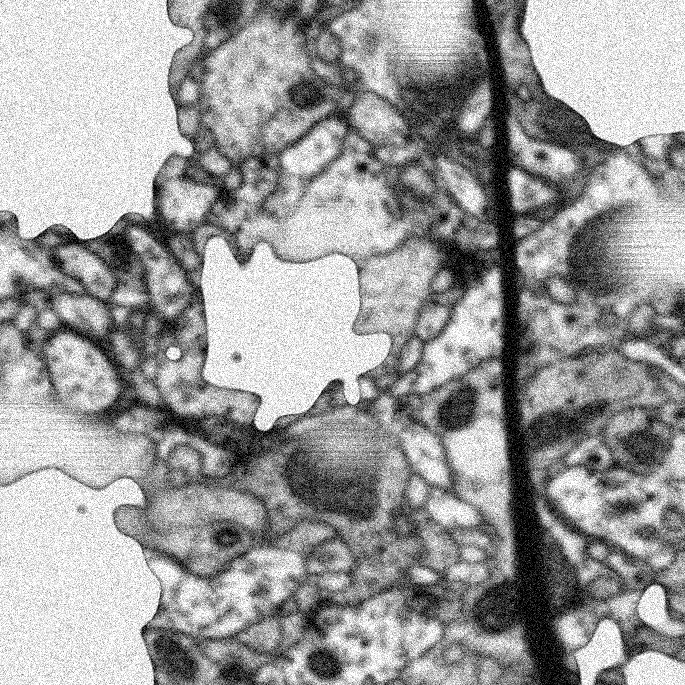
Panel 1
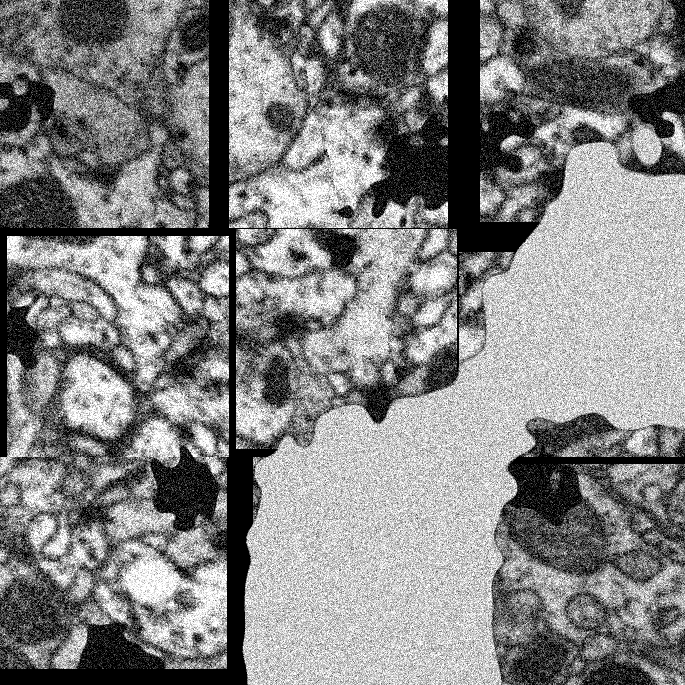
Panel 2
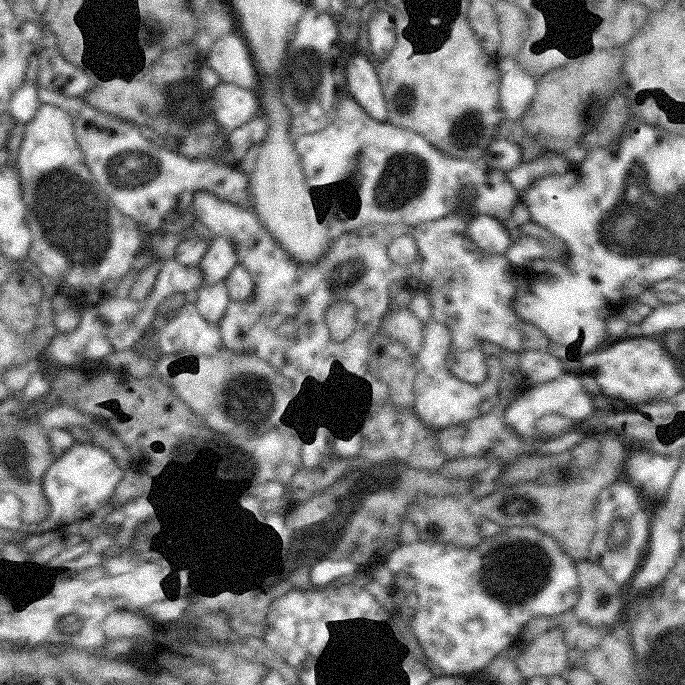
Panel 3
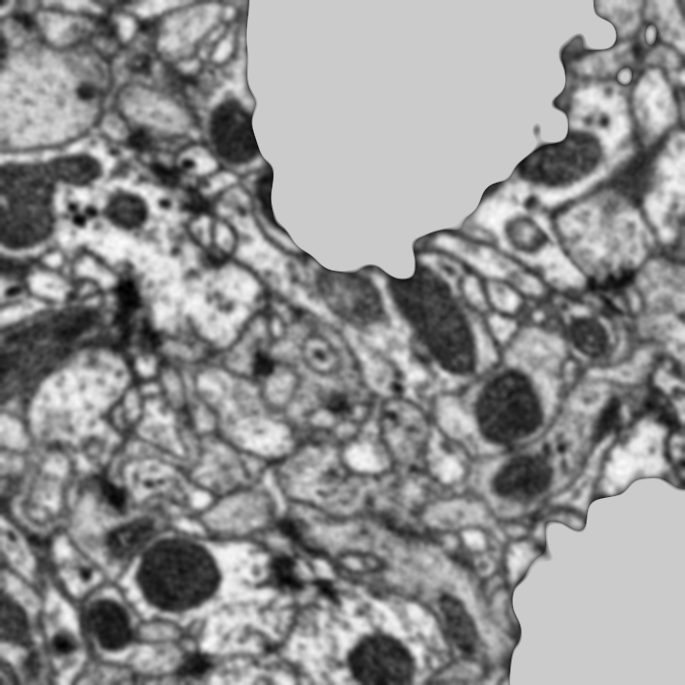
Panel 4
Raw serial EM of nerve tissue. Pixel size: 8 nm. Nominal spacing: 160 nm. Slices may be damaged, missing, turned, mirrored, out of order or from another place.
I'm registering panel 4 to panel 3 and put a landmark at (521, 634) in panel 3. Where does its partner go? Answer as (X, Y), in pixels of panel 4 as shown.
(176, 630)

